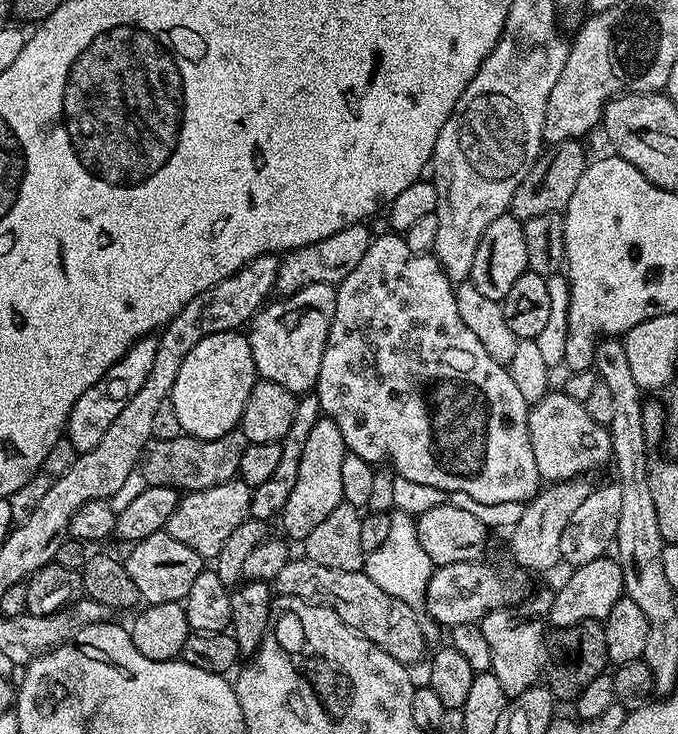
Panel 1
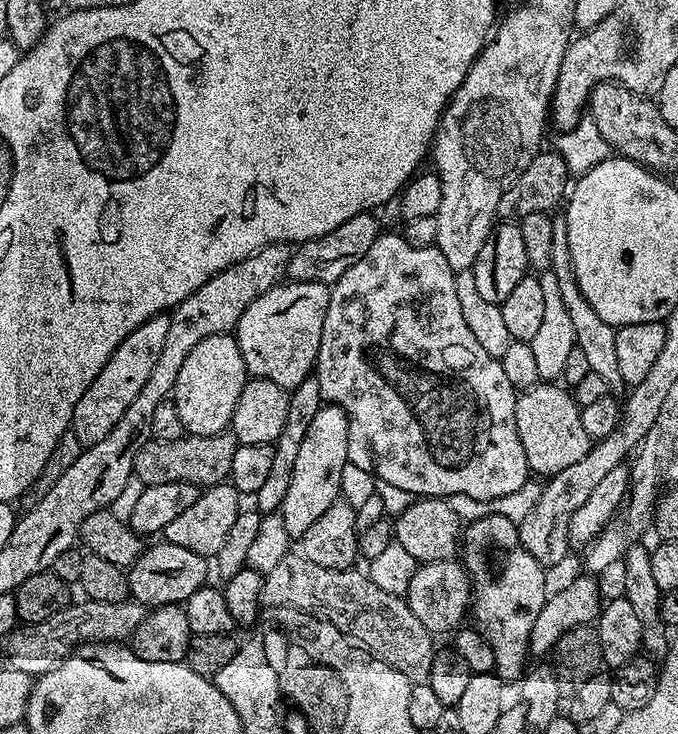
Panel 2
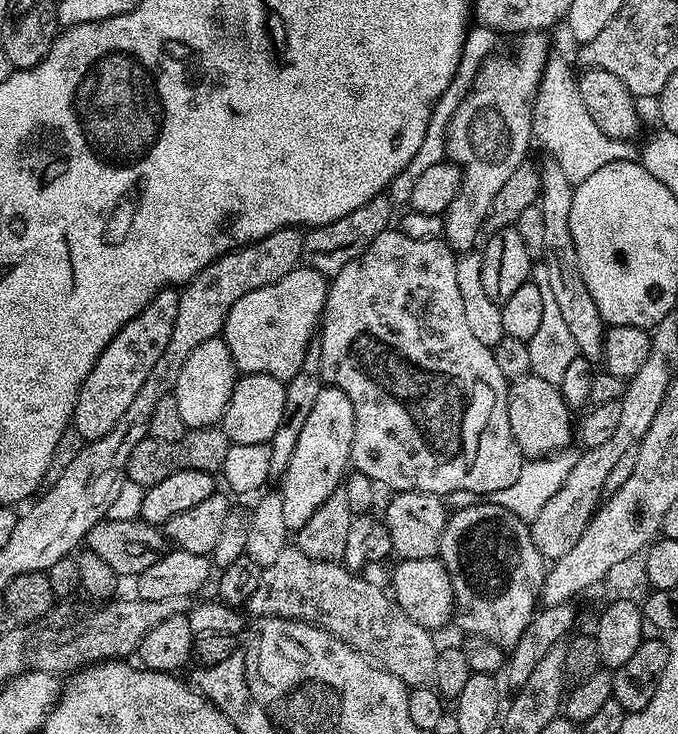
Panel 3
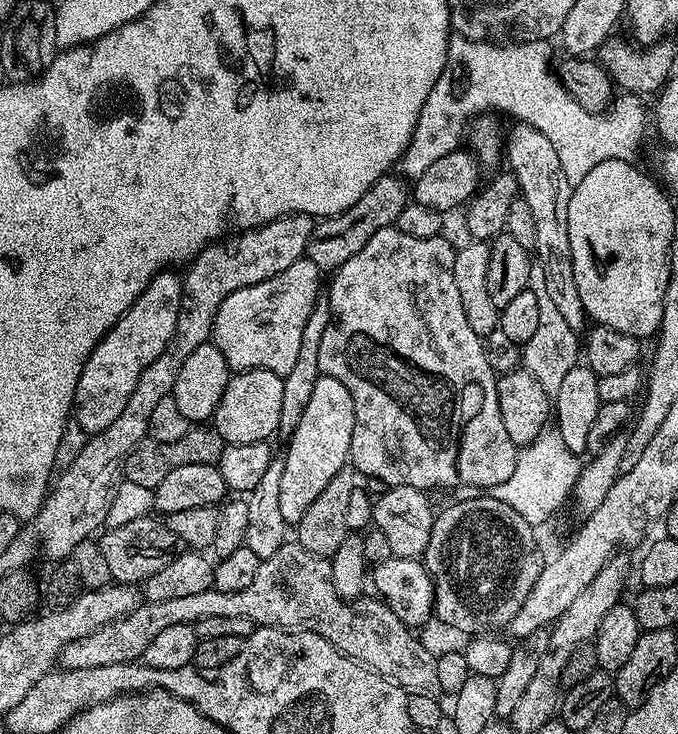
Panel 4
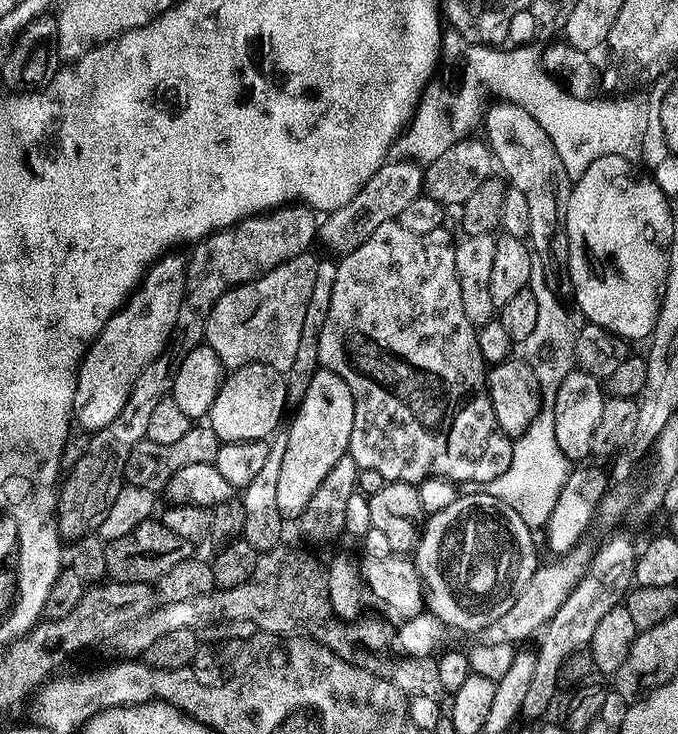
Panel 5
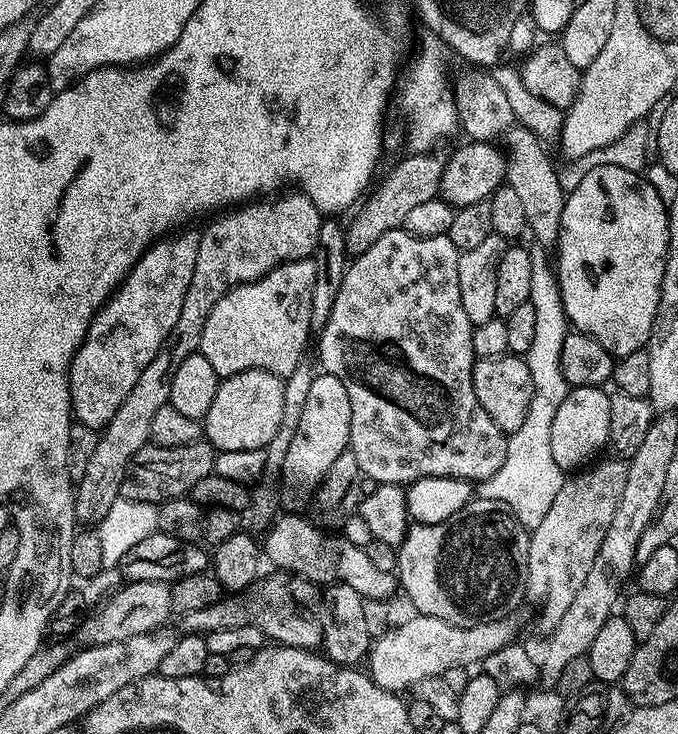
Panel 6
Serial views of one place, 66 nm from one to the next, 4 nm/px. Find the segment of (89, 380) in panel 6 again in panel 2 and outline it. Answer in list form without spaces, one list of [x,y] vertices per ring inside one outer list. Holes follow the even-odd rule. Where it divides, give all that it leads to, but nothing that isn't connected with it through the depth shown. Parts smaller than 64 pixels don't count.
[[[167,315],[151,316],[149,320],[142,322],[142,326],[138,326],[138,330],[122,338],[118,350],[110,354],[106,366],[102,366],[100,373],[87,384],[86,394],[82,394],[82,398],[78,398],[74,406],[70,423],[70,430],[78,438],[81,446],[102,442],[102,438],[106,438],[106,434],[110,434],[110,430],[118,426],[118,418],[126,414],[126,406],[134,402],[138,390],[142,390],[146,378],[150,378],[150,370],[154,370],[154,365],[158,363],[169,330],[170,322]]]

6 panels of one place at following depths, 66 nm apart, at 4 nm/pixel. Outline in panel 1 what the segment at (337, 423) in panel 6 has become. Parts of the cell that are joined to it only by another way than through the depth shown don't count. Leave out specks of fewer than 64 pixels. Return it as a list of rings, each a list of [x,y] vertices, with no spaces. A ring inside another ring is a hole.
[[[322,418],[314,422],[298,462],[298,482],[294,482],[294,491],[290,493],[290,499],[278,517],[279,523],[284,523],[283,535],[289,541],[303,542],[310,530],[314,530],[318,522],[324,521],[334,506],[342,503],[342,458],[345,451],[342,430],[338,430],[334,421]]]

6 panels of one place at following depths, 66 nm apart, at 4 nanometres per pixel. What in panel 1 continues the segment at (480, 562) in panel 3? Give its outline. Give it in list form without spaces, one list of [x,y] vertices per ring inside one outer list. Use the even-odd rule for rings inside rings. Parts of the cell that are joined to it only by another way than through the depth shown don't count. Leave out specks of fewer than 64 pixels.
[[[529,595],[523,604],[510,608],[501,608],[498,612],[491,612],[489,616],[483,616],[478,622],[486,642],[490,645],[490,666],[494,678],[502,686],[502,690],[509,698],[514,698],[526,690],[537,687],[542,676],[542,664],[540,659],[545,659],[546,644],[544,648],[544,628],[548,608],[552,604],[552,596]]]

